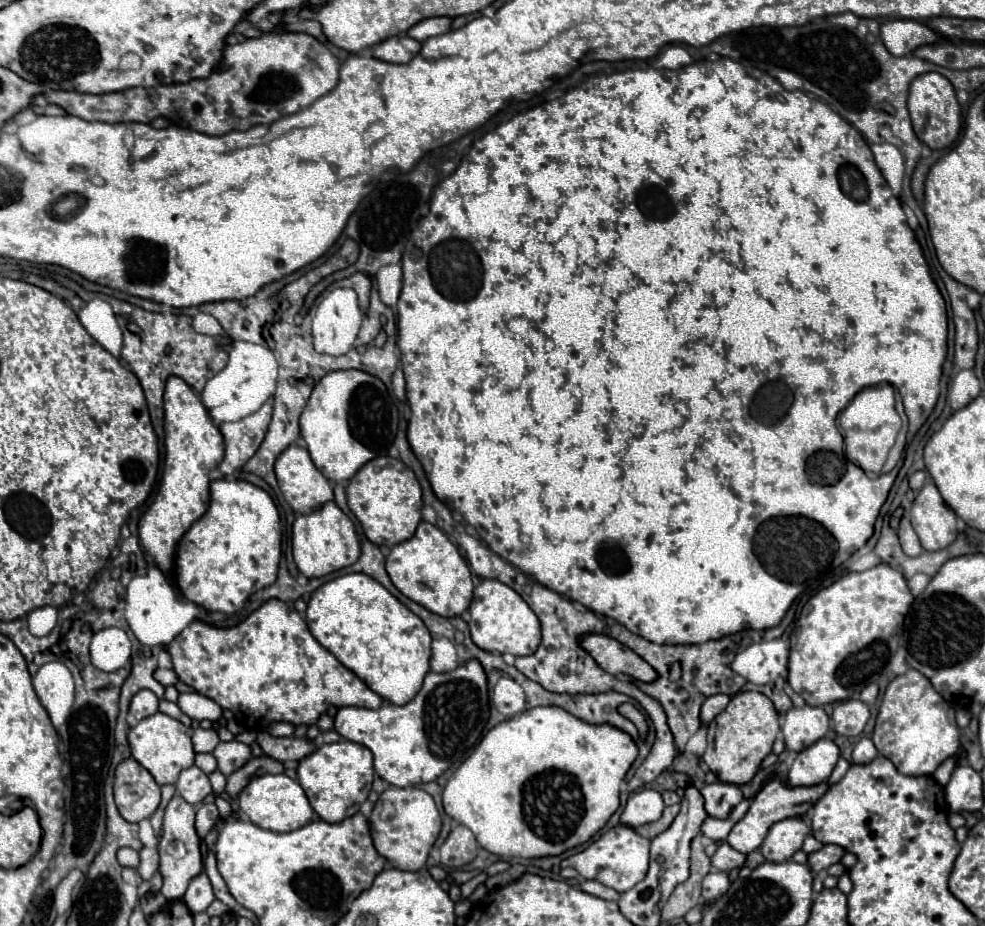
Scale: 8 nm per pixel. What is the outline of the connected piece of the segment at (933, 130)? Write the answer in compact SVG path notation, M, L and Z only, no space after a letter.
M923 73L909 87L909 115L915 135L931 149L945 149L953 145L961 129L961 107L955 99L953 85L939 73Z

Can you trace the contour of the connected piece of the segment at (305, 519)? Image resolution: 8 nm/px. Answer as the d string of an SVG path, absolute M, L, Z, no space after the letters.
M329 501L321 509L299 515L293 523L293 557L297 563L297 569L313 579L313 577L325 577L329 573L335 573L343 567L353 565L361 555L361 544L358 539L353 521L333 503Z

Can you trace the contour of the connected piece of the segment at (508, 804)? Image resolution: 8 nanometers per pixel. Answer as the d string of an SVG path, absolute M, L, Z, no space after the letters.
M533 707L523 711L521 715L515 715L507 721L501 721L499 725L495 725L475 747L475 751L459 765L459 769L451 775L451 779L447 781L445 789L443 789L443 809L449 817L453 817L455 821L459 821L461 825L469 827L477 839L477 843L487 849L493 855L499 857L523 857L523 859L537 859L537 857L553 857L553 855L561 855L585 841L589 841L597 831L601 831L605 827L605 823L609 821L609 817L619 809L619 787L621 781L625 779L629 767L633 765L633 761L637 759L639 749L633 741L633 737L621 729L617 729L615 725L609 723L601 723L601 725L591 725L585 723L581 719L577 719L575 715L571 715L569 711L561 709L561 707Z

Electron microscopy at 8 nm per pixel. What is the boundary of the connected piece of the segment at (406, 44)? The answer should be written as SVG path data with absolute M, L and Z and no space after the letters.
M395 35L377 43L373 47L373 55L389 63L407 63L419 53L419 49L421 49L421 43L417 39L411 39L407 35Z

